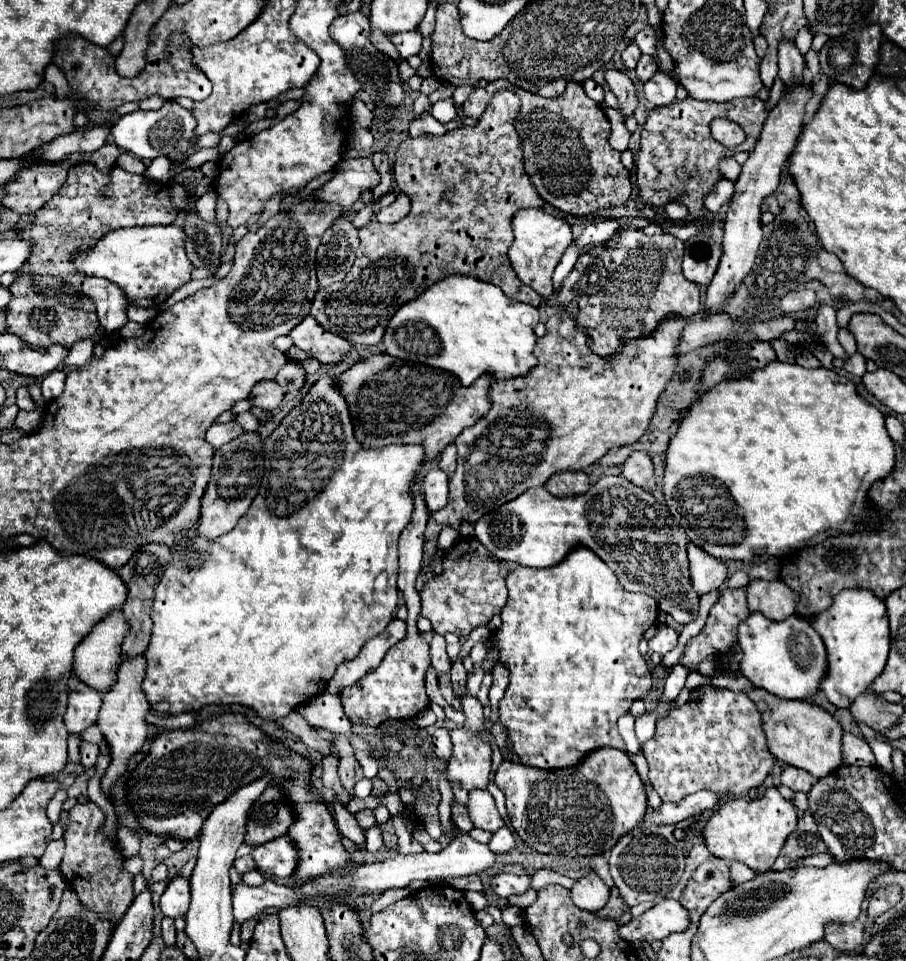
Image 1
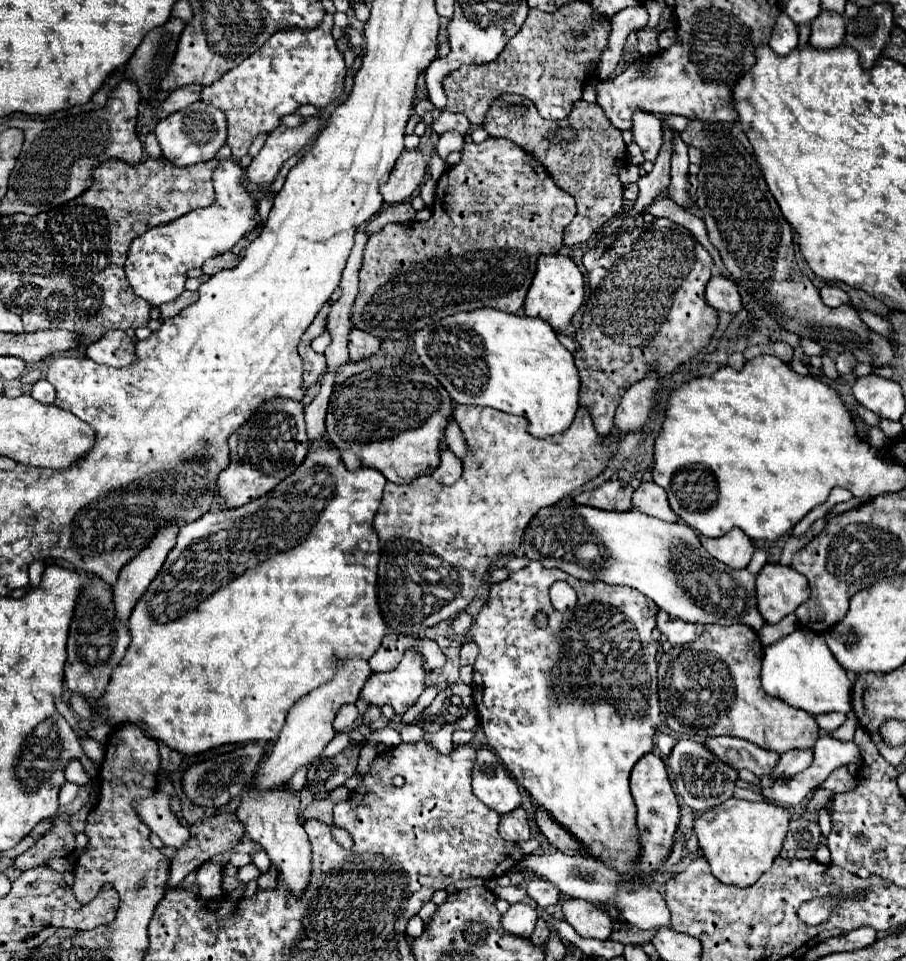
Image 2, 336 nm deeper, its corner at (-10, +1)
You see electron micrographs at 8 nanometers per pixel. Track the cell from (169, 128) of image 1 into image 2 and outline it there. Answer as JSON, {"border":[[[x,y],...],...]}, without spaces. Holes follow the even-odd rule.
{"border":[[[203,101],[193,103],[193,107],[179,109],[177,113],[161,119],[155,127],[157,141],[161,145],[163,155],[177,167],[195,165],[201,161],[209,161],[217,155],[217,151],[227,141],[227,117],[221,109],[207,105]]]}

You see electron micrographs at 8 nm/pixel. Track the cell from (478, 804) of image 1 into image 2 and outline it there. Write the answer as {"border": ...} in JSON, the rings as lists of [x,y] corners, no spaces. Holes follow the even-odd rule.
{"border":[[[487,747],[477,751],[473,767],[473,793],[481,803],[499,813],[509,813],[521,805],[517,783],[509,777],[501,759]]]}

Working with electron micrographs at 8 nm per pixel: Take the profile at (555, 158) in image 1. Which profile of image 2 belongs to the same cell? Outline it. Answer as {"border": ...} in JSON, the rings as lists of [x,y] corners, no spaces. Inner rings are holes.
{"border":[[[499,99],[493,103],[483,129],[495,137],[507,137],[513,143],[521,145],[525,151],[533,153],[539,159],[539,163],[549,171],[553,181],[563,191],[575,197],[577,215],[565,227],[563,245],[573,247],[573,245],[585,243],[603,223],[613,219],[623,205],[623,185],[619,181],[619,169],[627,165],[627,145],[623,143],[621,133],[609,127],[609,121],[605,119],[605,113],[601,111],[601,107],[581,99],[575,103],[569,119],[565,119],[563,123],[563,127],[573,127],[575,139],[569,143],[555,143],[553,147],[547,133],[559,127],[543,127],[543,133],[527,131],[525,127],[517,125],[517,113],[503,111],[503,103],[505,99]]]}

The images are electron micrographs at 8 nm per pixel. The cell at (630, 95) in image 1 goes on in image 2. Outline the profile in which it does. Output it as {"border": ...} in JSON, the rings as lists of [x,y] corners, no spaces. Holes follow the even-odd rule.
{"border":[[[643,111],[635,113],[633,117],[633,137],[635,143],[641,147],[645,161],[655,163],[659,149],[661,149],[661,119],[657,115],[645,115]]]}

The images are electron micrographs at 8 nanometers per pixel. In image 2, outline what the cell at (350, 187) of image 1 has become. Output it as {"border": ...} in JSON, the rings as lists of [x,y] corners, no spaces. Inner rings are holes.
{"border":[[[419,149],[403,151],[391,171],[389,181],[381,187],[381,195],[385,203],[395,205],[413,195],[413,191],[427,177],[427,161]]]}

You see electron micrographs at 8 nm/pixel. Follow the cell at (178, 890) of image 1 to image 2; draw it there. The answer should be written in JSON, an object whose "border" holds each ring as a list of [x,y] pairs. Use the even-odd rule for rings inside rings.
{"border":[[[207,861],[197,869],[197,883],[199,883],[199,895],[205,899],[221,897],[221,873],[223,865],[215,861]]]}

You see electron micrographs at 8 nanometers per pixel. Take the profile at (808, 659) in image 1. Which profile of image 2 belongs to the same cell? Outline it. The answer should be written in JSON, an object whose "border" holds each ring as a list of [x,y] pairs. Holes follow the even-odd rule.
{"border":[[[797,629],[775,645],[765,647],[761,683],[769,695],[785,701],[791,707],[803,709],[809,715],[851,711],[851,681],[837,659],[833,659],[823,633]]]}

